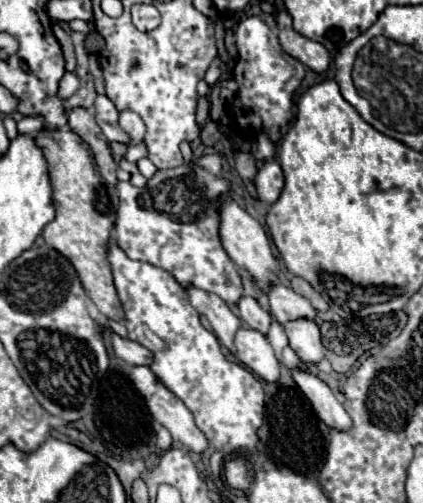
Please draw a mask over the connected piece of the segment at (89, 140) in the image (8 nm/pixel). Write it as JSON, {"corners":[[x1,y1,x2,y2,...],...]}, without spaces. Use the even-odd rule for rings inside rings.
{"corners":[[73,109,69,111,69,127,73,133,77,133,93,151,93,157,95,157,95,163,99,167,99,173,103,175,103,179,111,185,117,185,117,177,115,177,115,169,117,169,117,163,113,161,111,157,111,149,109,149,109,143,107,139,101,135,101,129,97,127,95,119,93,119,93,113,87,111,87,109]]}

